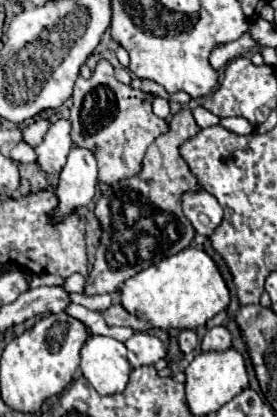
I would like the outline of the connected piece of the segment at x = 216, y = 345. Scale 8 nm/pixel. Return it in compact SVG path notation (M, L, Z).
M212 327L206 331L206 335L202 337L202 351L226 351L230 349L232 339L226 327Z

